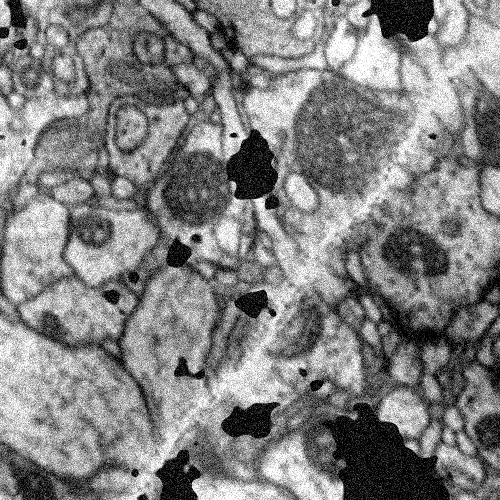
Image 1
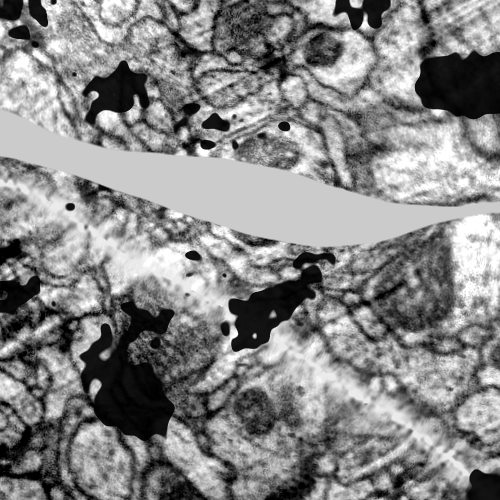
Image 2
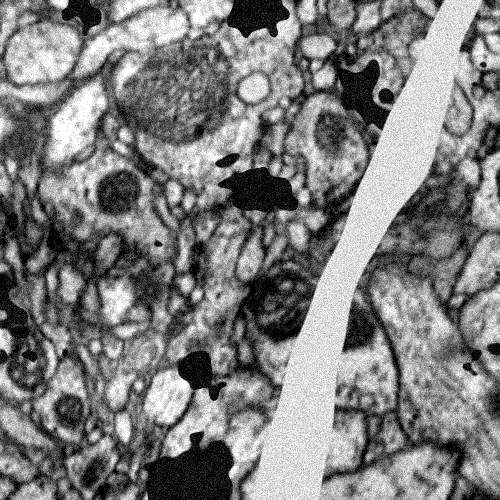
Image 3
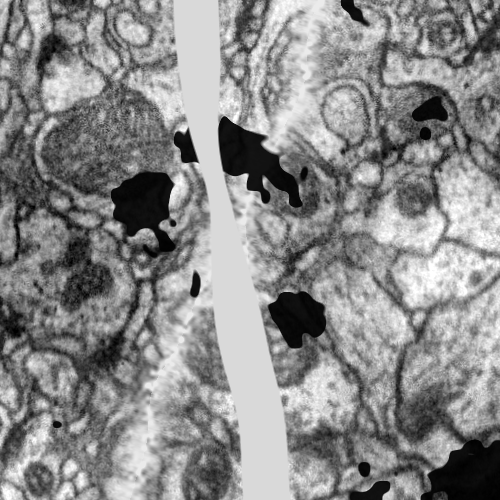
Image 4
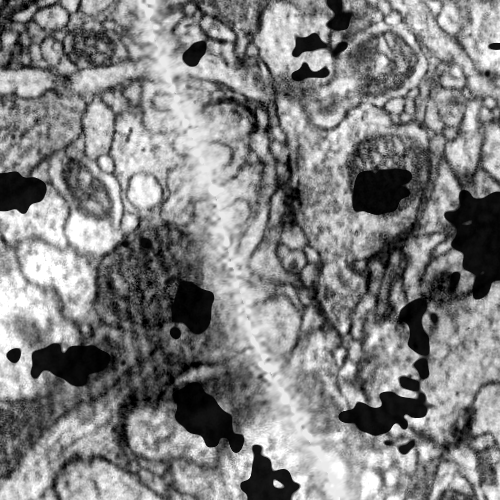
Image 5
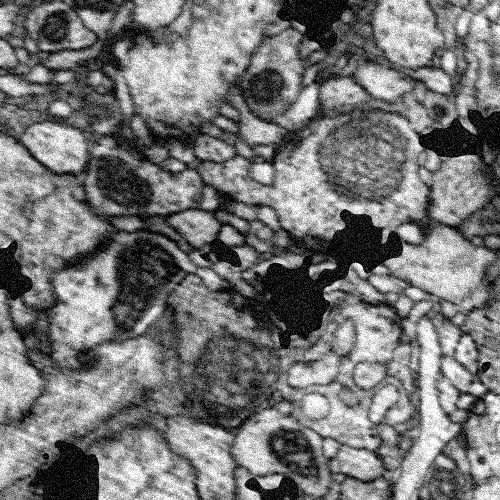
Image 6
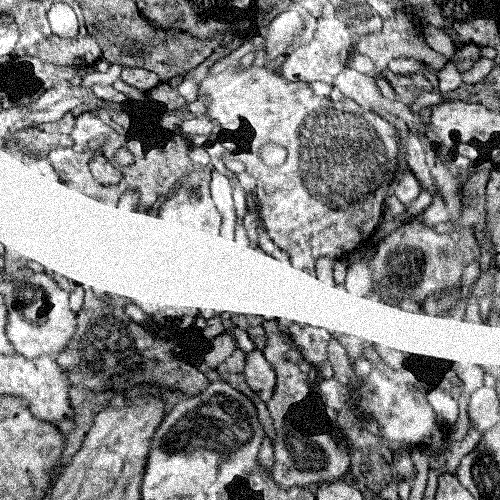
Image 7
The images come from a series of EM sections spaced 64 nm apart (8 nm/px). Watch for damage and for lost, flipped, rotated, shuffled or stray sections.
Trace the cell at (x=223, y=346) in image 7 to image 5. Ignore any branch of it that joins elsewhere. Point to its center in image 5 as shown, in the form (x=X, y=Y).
(x=265, y=262)

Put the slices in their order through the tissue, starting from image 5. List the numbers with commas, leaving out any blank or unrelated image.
5, 6, 7, 3, 2, 4, 1

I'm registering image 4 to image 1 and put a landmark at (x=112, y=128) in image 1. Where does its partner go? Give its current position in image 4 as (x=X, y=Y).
(x=364, y=108)

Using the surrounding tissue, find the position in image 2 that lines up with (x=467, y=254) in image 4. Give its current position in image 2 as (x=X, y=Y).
(x=396, y=27)

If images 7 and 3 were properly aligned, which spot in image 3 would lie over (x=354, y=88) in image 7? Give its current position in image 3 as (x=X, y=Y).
(x=168, y=25)

